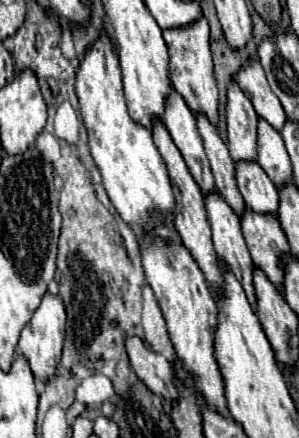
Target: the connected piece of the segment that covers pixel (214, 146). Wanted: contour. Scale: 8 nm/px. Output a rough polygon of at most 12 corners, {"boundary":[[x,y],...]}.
{"boundary":[[195,113],[215,185],[241,217],[245,201],[235,183],[235,167],[217,127]]}

